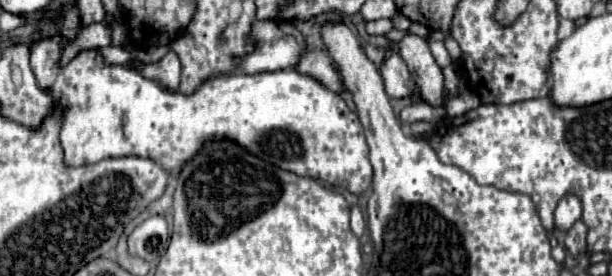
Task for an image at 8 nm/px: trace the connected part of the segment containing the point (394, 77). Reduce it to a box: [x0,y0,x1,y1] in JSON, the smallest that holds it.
[381,51,415,97]

